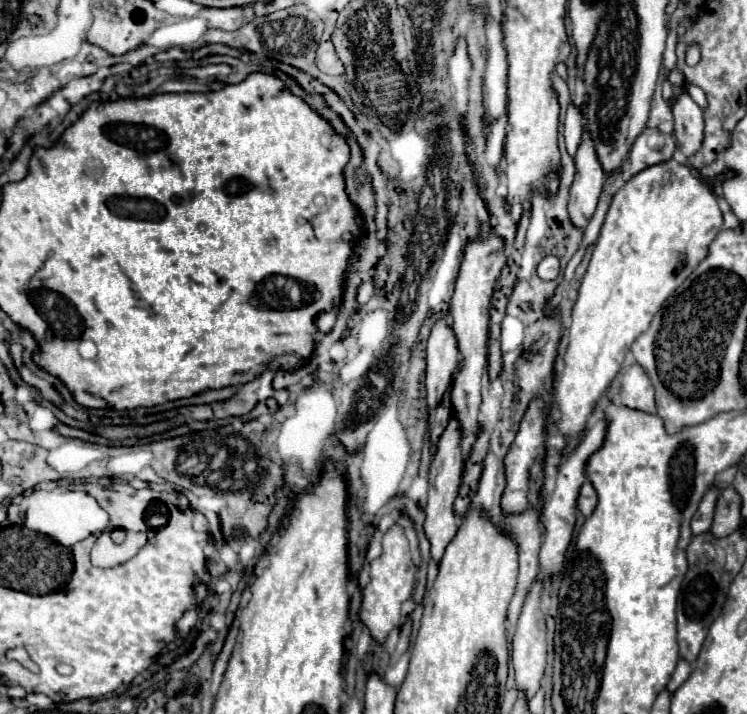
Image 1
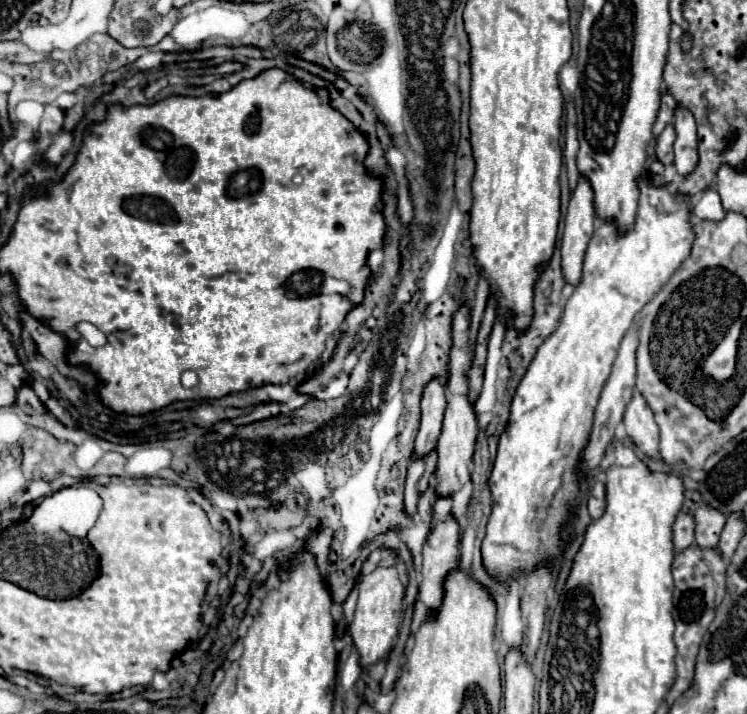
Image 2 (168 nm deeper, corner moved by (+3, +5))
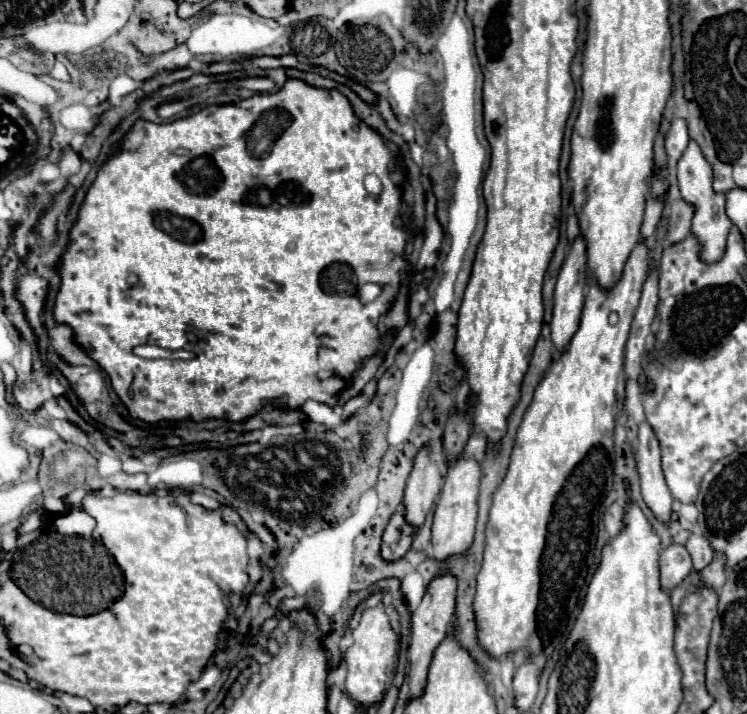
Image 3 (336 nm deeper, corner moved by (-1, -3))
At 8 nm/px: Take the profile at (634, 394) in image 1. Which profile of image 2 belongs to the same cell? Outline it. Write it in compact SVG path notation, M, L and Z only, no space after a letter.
M633 392L631 402L625 408L623 424L627 430L627 436L635 442L639 452L645 456L657 458L659 456L659 428L653 420L653 412L647 406L641 392Z

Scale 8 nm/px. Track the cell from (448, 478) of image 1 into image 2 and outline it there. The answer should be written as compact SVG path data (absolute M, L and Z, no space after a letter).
M435 496L433 502L433 528L423 544L423 582L419 586L419 598L427 604L429 610L437 608L443 598L443 578L457 566L457 540L459 540L459 524L453 516L453 498L451 496Z

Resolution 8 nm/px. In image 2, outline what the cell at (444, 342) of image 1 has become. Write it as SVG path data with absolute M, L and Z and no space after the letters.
M431 378L421 394L421 428L415 440L417 456L425 456L437 446L445 404L445 382L441 378Z

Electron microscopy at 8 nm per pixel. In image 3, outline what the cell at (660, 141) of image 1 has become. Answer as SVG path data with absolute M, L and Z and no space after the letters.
M675 118L667 136L665 136L665 150L669 156L669 170L675 170L679 158L683 156L685 148L689 142L689 134L687 134L687 124L683 118Z

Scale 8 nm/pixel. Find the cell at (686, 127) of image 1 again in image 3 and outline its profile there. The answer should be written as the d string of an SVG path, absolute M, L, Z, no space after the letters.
M689 142L683 158L679 160L677 180L679 180L679 190L681 190L683 200L695 206L695 214L691 220L691 232L701 246L701 250L699 250L701 260L705 260L707 264L721 260L721 256L725 254L725 248L727 248L731 220L725 214L725 194L713 190L713 186L711 186L713 184L713 170L711 170L709 162L705 160L697 142Z

